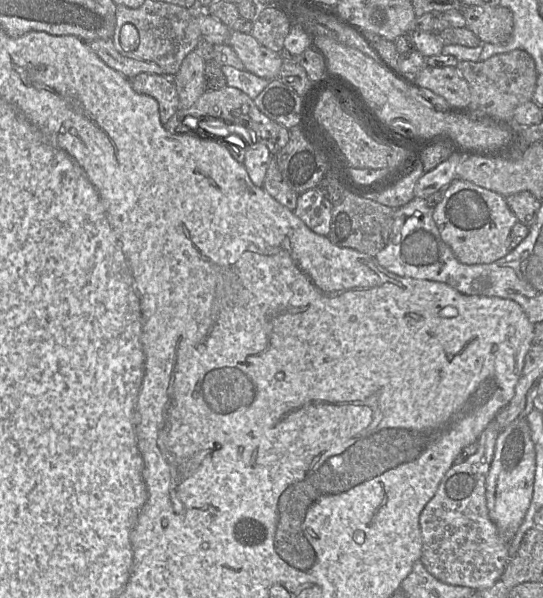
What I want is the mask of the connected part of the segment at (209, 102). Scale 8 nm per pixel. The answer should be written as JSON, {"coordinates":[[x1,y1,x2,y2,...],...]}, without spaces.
{"coordinates":[[229,86,215,91,205,91,191,107,187,109,178,109,164,127,171,134,199,132,200,129,202,131,207,130,203,124,205,121,219,122,219,120,227,123,228,128,233,128,234,130,226,137,222,136,216,138,239,138,239,152,237,152,236,145,230,149,230,153,236,161,242,164,246,153,246,139,249,139,247,133,252,133,256,141,263,142,272,155,277,154,288,143,290,138,289,129,272,121,263,114,247,94,237,88]]}

